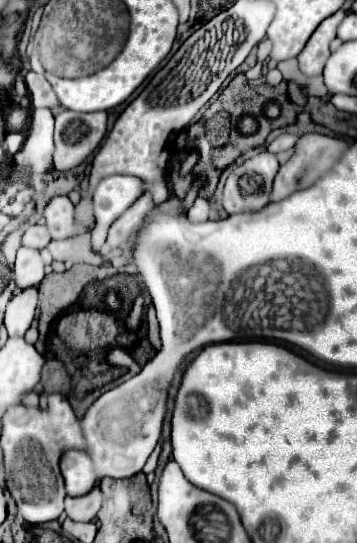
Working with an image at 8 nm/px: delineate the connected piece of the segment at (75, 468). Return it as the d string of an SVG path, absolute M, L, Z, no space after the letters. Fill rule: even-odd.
M65 450L59 460L59 468L69 496L87 494L97 484L91 458L83 450Z

